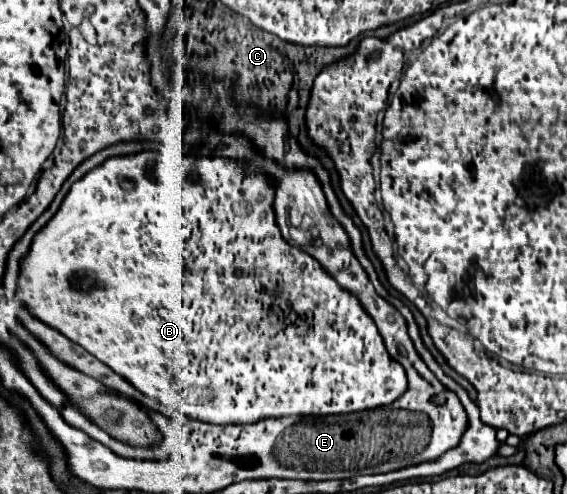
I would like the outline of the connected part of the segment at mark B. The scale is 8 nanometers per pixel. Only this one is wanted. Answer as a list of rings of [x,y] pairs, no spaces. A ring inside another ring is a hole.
[[[149,150],[145,152],[145,160],[137,164],[137,156],[111,156],[91,172],[87,172],[65,196],[61,208],[57,214],[35,234],[33,244],[27,252],[27,256],[19,262],[19,278],[17,278],[17,300],[23,302],[23,306],[41,320],[43,324],[59,330],[63,336],[73,340],[85,350],[91,350],[91,354],[101,360],[107,366],[113,366],[113,372],[123,376],[129,384],[133,384],[137,390],[141,390],[145,396],[159,400],[163,406],[175,408],[181,414],[201,420],[207,424],[251,424],[265,418],[283,418],[283,416],[329,416],[329,414],[349,414],[349,412],[361,412],[377,406],[385,406],[395,402],[407,392],[407,374],[405,368],[393,360],[383,344],[383,338],[373,324],[373,318],[365,312],[359,298],[345,290],[313,256],[309,256],[305,250],[291,246],[277,226],[275,216],[275,194],[277,194],[277,180],[261,170],[251,170],[249,160],[233,160],[227,156],[195,156],[189,154],[187,162],[183,164],[181,172],[171,176],[171,172],[155,172],[149,176]],[[275,282],[283,284],[285,298],[293,302],[295,310],[301,316],[307,316],[311,320],[313,316],[313,328],[301,324],[295,320],[295,316],[289,316],[285,320],[283,330],[277,330],[271,326],[267,318],[267,308],[275,306],[277,310],[285,310],[285,304],[271,302],[265,294],[261,294],[261,288],[269,288]]]

